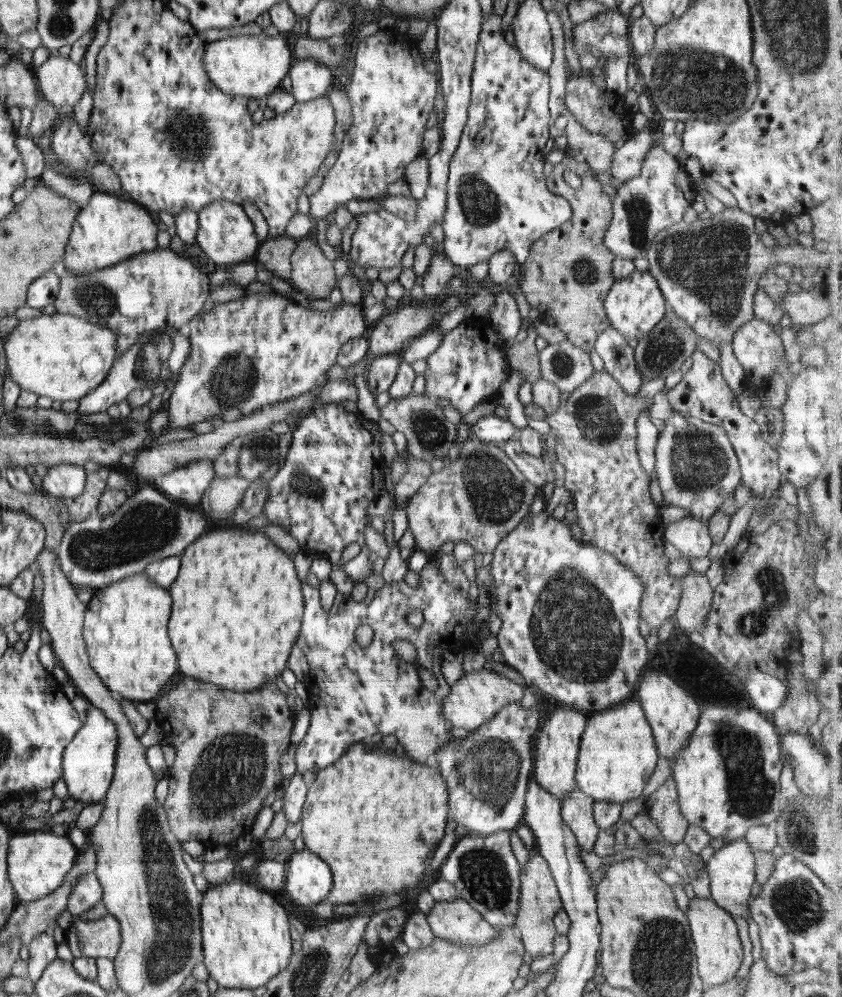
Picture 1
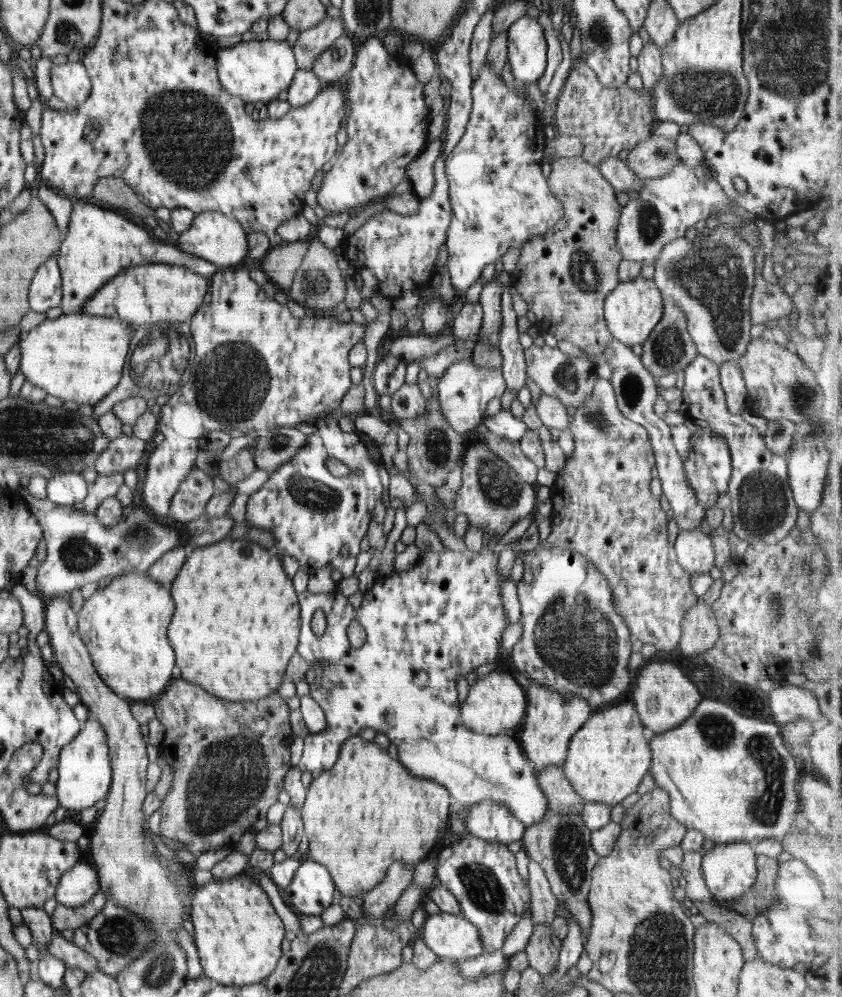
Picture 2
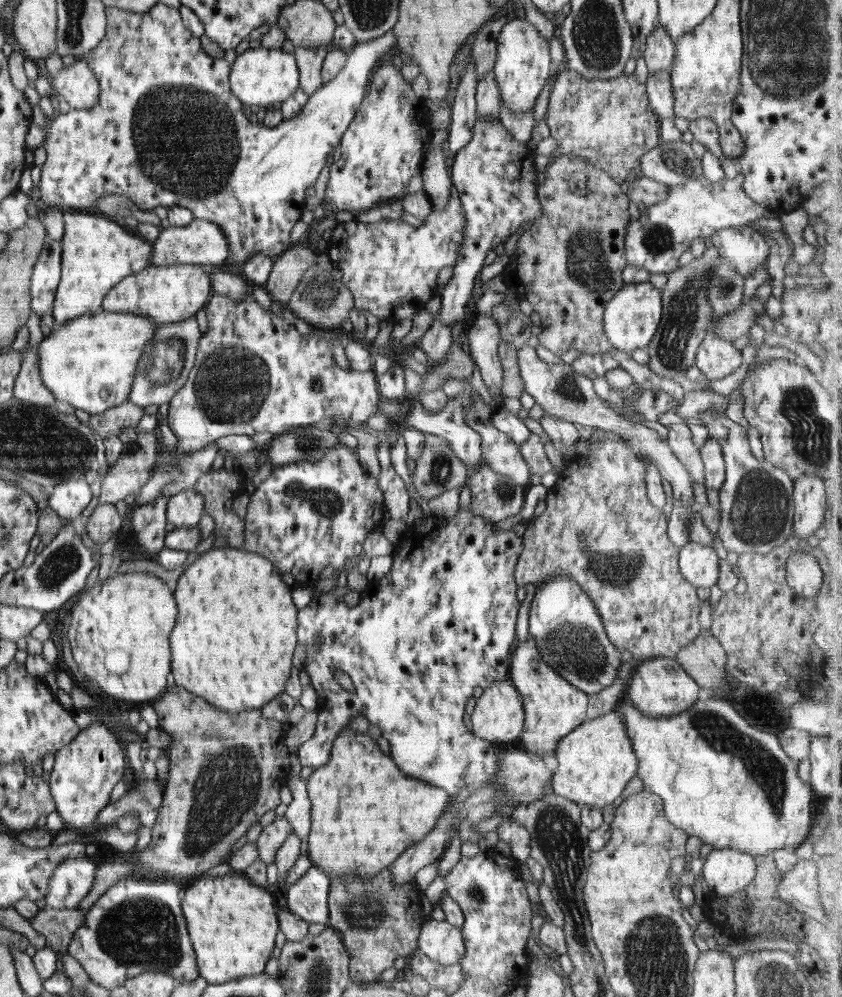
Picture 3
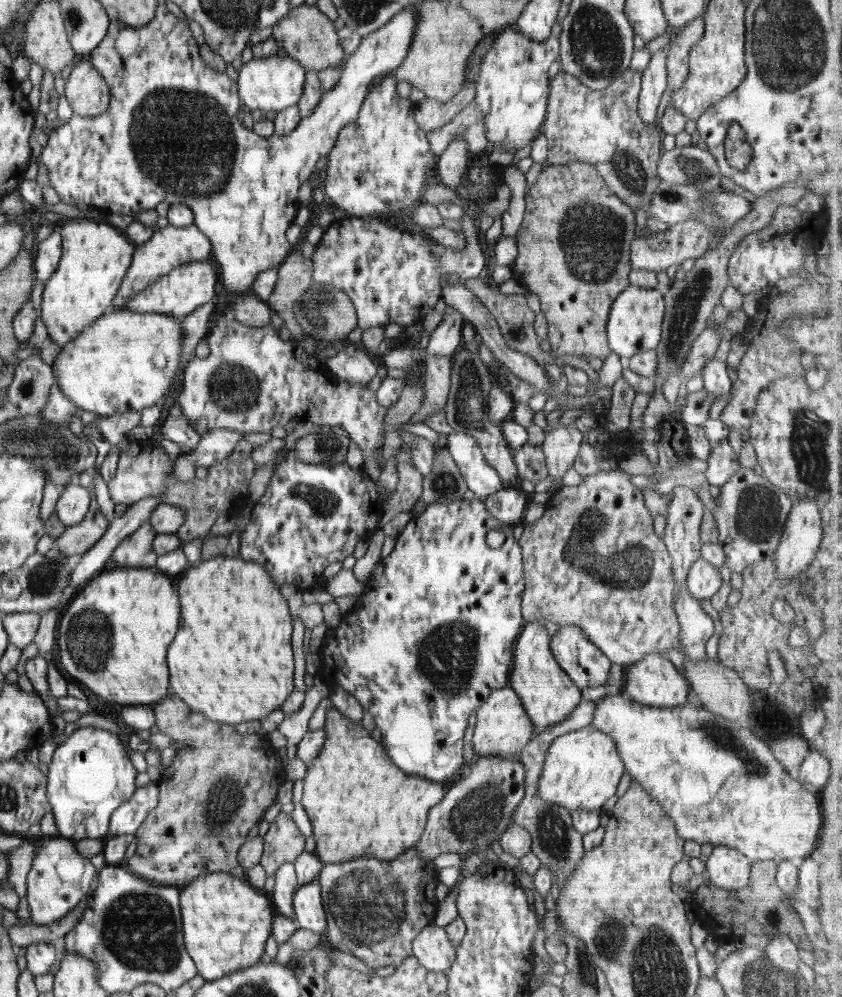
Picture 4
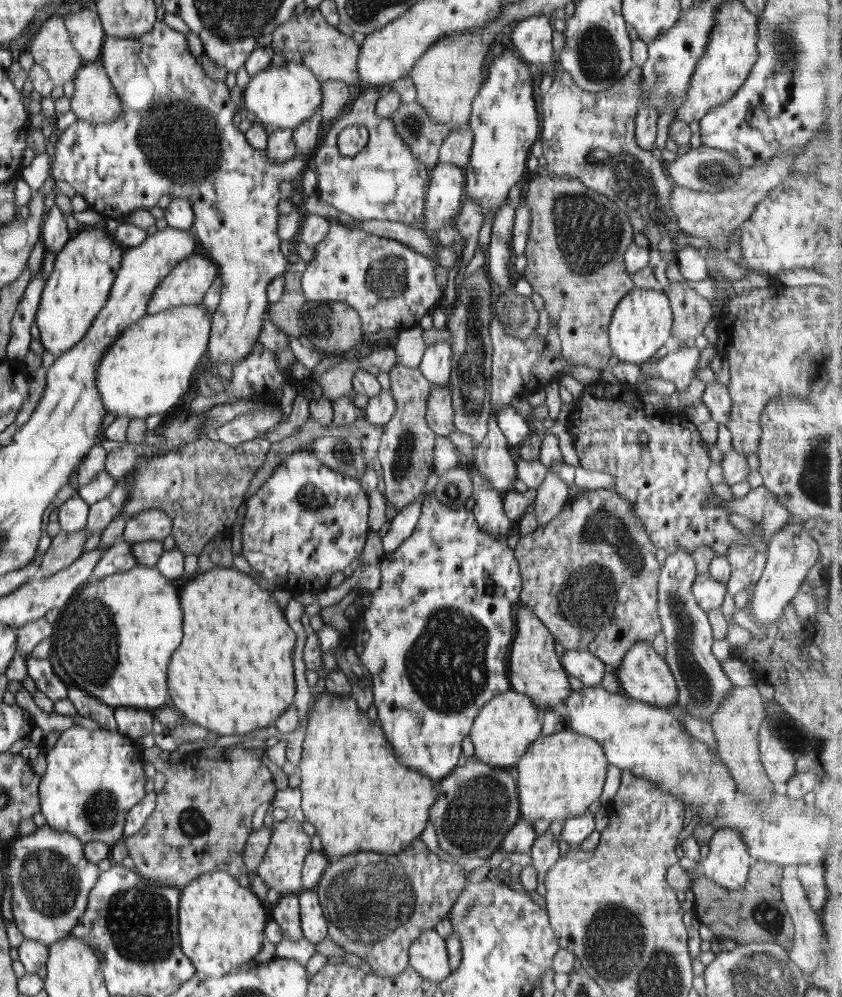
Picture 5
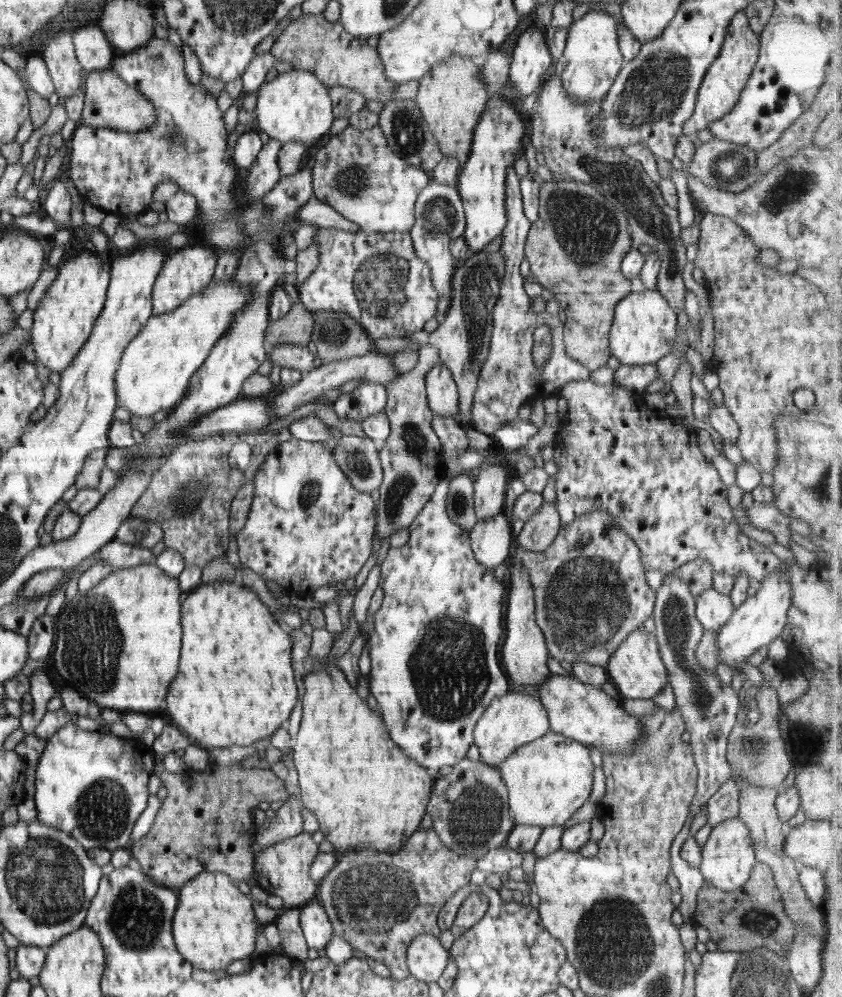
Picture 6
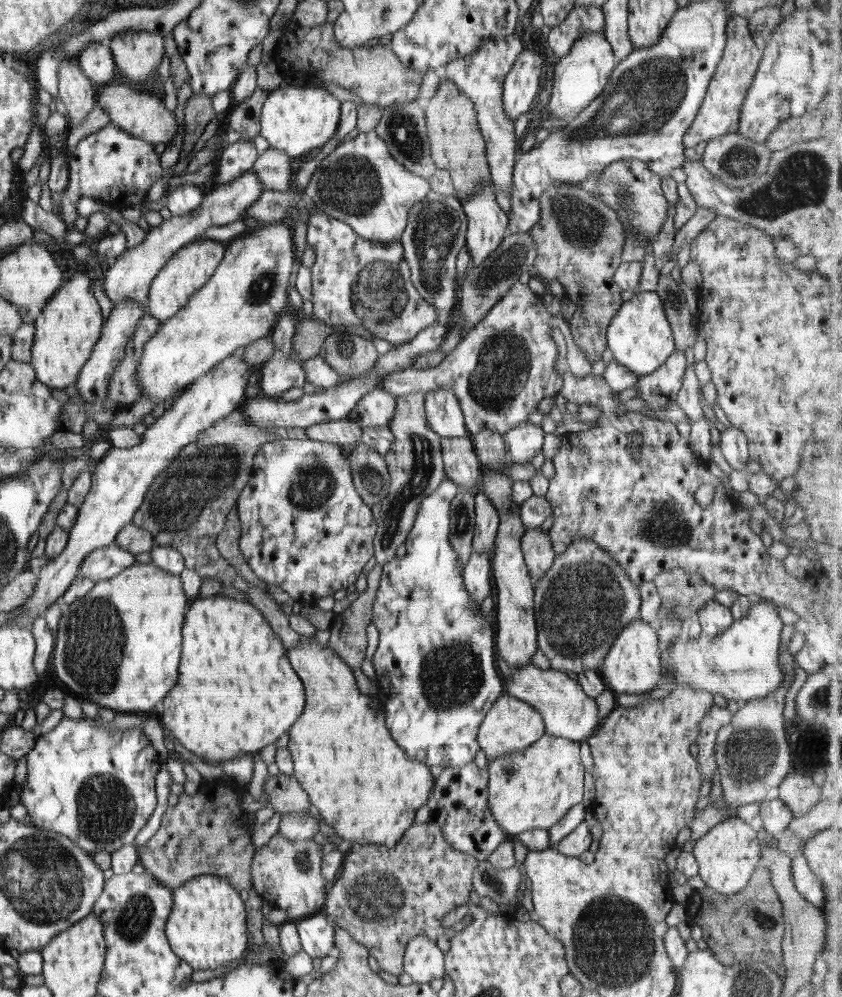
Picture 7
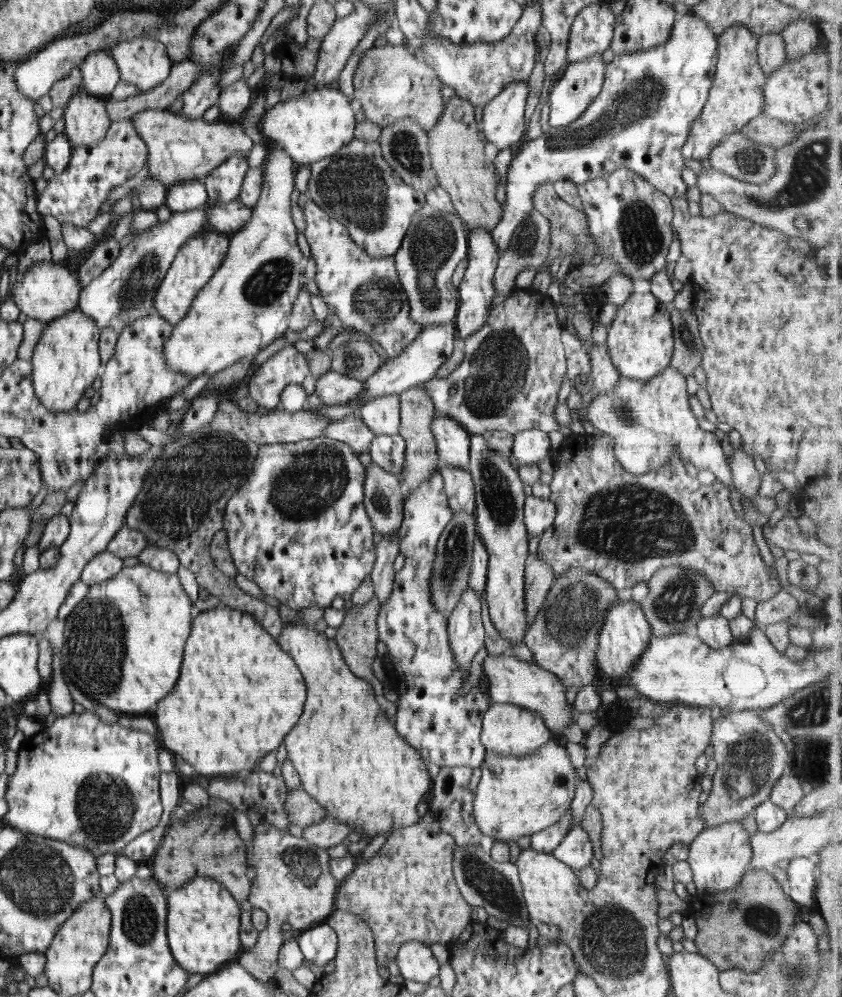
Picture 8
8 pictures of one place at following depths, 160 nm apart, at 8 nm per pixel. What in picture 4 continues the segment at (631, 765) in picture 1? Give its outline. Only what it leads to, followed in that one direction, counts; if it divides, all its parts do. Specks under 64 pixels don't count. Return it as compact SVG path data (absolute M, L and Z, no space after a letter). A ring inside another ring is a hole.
M591 724L557 736L542 753L545 755L544 766L537 783L537 795L548 803L572 811L600 810L608 798L615 795L626 772L612 737Z

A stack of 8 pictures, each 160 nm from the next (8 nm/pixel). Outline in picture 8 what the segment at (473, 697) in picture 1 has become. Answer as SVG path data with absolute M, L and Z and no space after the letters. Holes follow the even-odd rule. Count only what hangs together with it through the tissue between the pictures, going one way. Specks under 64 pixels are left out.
M492 703L483 716L481 741L486 752L522 757L550 740L551 730L536 712L512 704Z

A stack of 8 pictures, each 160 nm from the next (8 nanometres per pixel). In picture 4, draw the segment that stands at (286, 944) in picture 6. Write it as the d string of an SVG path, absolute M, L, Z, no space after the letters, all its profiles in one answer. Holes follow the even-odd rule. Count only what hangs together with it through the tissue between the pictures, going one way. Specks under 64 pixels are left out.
M287 862L283 864L276 871L275 887L274 890L269 893L277 915L295 920L292 904L294 893L297 891L298 886L294 863Z

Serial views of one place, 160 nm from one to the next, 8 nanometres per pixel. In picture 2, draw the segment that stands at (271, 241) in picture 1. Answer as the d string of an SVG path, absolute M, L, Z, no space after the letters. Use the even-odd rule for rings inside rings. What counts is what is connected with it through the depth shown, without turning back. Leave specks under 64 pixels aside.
M298 241L272 247L263 257L261 269L278 289L287 292L309 246L310 243Z

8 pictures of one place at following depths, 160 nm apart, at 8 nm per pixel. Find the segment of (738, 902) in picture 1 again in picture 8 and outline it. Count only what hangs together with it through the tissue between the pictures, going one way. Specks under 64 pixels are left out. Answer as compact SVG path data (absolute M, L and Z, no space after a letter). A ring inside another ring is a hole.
M726 822L718 826L710 827L699 832L689 844L688 864L693 872L693 881L698 890L702 892L720 892L720 890L733 889L742 880L752 858L750 836L741 822Z

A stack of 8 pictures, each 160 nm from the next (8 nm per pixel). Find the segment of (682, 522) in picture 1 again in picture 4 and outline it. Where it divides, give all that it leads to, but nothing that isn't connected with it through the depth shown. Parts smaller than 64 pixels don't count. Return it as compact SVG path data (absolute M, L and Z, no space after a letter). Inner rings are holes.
M697 558L688 571L686 584L694 598L707 600L720 590L723 581L713 564L703 558Z

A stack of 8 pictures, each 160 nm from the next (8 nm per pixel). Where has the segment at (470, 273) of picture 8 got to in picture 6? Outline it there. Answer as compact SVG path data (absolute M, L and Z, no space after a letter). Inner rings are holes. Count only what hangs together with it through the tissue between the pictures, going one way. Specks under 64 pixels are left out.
M497 98L489 100L485 111L476 125L468 161L464 164L457 179L457 190L462 200L466 227L463 238L468 242L471 253L480 253L484 246L504 231L506 218L506 174L521 158L522 134L526 125L512 107L515 101Z

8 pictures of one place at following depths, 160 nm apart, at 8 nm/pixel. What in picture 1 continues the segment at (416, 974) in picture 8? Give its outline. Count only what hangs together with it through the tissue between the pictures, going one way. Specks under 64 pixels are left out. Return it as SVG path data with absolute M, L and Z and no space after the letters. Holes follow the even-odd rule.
M459 896L450 902L436 902L427 915L427 921L435 937L458 946L484 946L500 936L500 931L496 927L482 919L482 915Z

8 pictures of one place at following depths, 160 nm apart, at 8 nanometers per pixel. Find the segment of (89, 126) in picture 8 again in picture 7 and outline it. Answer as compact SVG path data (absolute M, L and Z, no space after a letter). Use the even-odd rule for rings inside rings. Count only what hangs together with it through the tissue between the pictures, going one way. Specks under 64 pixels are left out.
M63 60L59 66L59 99L64 103L68 118L68 128L77 126L85 121L85 118L92 112L92 109L97 104L97 90L93 82L86 78L86 75L81 71L76 60Z

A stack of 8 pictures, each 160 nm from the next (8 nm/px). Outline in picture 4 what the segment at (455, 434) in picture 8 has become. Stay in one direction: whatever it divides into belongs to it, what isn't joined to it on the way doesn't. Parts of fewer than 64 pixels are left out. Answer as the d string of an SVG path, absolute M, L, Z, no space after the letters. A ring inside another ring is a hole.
M455 308L446 309L442 323L431 332L424 353L427 356L452 356L462 345L464 322L466 320Z

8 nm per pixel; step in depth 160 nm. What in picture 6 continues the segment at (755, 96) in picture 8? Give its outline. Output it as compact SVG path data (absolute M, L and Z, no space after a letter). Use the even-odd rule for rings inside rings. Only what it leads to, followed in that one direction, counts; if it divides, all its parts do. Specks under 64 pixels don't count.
M744 10L737 12L728 25L727 35L718 58L704 75L698 89L694 112L683 124L683 134L695 135L698 130L709 128L710 124L724 118L736 106L742 89L746 86L759 59L759 47L759 34L750 28L747 14Z

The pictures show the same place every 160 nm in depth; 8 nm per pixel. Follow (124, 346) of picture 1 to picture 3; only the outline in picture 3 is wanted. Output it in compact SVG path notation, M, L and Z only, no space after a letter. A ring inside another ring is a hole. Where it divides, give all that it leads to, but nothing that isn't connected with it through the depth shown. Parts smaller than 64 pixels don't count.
M150 265L127 276L104 298L102 310L134 313L152 319L156 325L177 323L194 317L204 309L212 296L211 276L202 265Z

